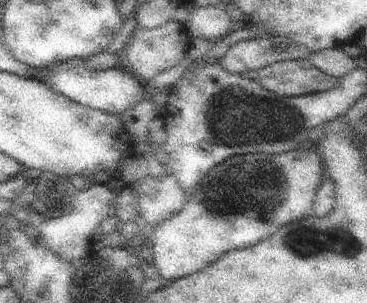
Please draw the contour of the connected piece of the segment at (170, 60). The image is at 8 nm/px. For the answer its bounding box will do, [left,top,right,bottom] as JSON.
[126,20,193,80]

